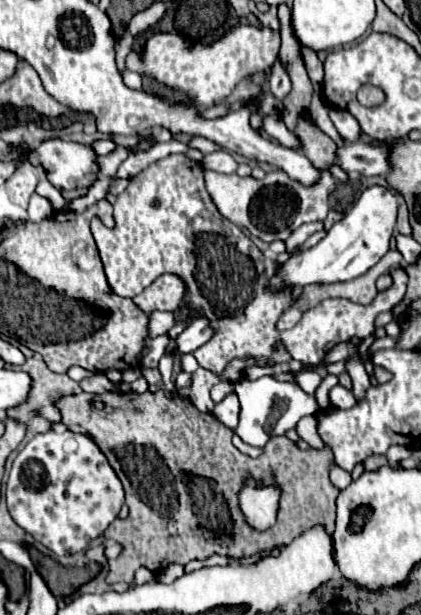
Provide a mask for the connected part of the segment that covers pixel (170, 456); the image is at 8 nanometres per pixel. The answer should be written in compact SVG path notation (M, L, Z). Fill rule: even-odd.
M135 391L103 393L101 397L105 397L105 403L107 403L107 409L103 409L103 411L91 407L87 403L89 397L95 397L95 395L77 393L77 395L71 395L71 397L61 397L57 401L57 407L61 409L63 423L75 433L85 433L87 437L91 437L99 445L99 449L109 457L111 465L115 467L117 477L121 479L121 483L125 487L127 503L133 503L131 517L115 519L109 525L109 529L105 531L105 537L111 537L111 539L115 539L123 545L123 553L117 559L109 561L111 571L107 575L107 583L125 581L125 583L133 585L135 571L143 565L149 571L159 573L171 563L185 565L193 559L205 561L213 555L213 553L205 553L205 549L197 549L199 523L197 523L197 519L191 511L191 501L189 501L185 481L183 481L183 475L181 475L183 471L191 471L193 475L215 479L219 491L227 499L229 509L233 511L233 523L235 523L233 541L239 547L239 551L223 551L223 555L227 555L231 559L245 559L245 557L253 557L253 555L259 555L259 553L271 555L271 551L275 553L283 545L289 545L289 541L299 537L305 529L311 529L311 527L317 527L317 525L321 525L329 533L329 537L333 535L333 529L335 529L335 499L339 495L339 489L335 485L331 485L331 481L329 481L329 469L333 465L333 457L331 457L329 449L325 449L325 451L315 451L315 449L301 451L297 447L297 443L289 441L287 437L275 437L265 445L265 451L257 459L251 459L251 457L239 453L239 449L231 443L233 431L229 427L221 425L221 421L217 421L215 415L201 413L191 403L189 397L181 397L181 395L167 397L163 391L159 391L159 393L149 393L149 391L147 393L135 393ZM249 477L255 479L259 485L277 485L281 489L279 517L277 517L273 529L267 529L267 531L249 529L249 525L245 525L245 517L241 517L241 507L239 507L239 501L237 501L237 493L243 489L243 483ZM289 501L291 501L291 523L289 523L289 519L283 517L285 503L289 503Z

